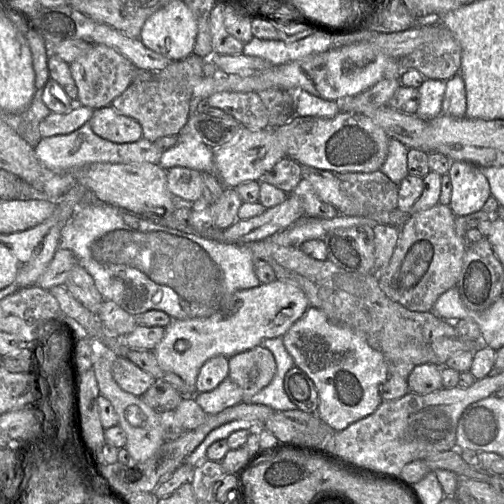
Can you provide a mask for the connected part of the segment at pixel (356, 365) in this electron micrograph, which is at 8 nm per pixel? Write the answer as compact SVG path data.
M309 307L283 336L284 345L294 360L313 381L319 396L317 415L333 428L341 431L352 423L372 414L382 402L381 388L389 377L382 354L371 348L362 337L349 329L333 324L324 312Z

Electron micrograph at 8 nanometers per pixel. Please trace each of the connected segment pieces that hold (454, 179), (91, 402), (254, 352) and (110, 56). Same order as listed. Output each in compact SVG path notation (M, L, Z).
M452 160L450 209L455 216L466 216L482 210L491 195L490 185L480 168L467 161Z
M93 368L80 374L77 405L84 437L95 452L105 445L104 427L100 419L100 391Z
M262 346L228 357L228 360L228 378L242 389L244 403L251 403L252 397L266 387L276 373L273 354Z
M95 44L88 53L78 57L69 65L78 88L78 101L81 105L94 110L111 104L119 97L132 83L138 71L129 59L104 44Z

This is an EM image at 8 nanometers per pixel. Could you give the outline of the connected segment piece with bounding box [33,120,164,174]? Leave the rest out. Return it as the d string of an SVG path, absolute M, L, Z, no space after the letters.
M89 120L71 133L43 138L33 149L38 160L47 169L61 174L71 174L72 171L92 163L159 164L164 153L156 147L154 142L145 139L143 136L138 141L127 143L116 143L104 139L92 130Z

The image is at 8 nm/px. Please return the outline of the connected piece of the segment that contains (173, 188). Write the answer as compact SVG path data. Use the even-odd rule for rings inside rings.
M177 166L167 170L168 189L181 203L196 202L202 196L202 172Z

